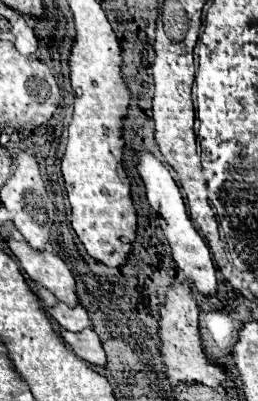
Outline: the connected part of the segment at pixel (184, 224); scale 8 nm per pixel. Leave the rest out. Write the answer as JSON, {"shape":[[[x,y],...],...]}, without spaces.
{"shape":[[[142,151],[140,153],[140,161],[138,161],[138,173],[144,181],[144,187],[146,187],[146,197],[148,197],[148,203],[152,205],[152,209],[162,217],[160,219],[160,227],[162,231],[166,233],[168,237],[168,243],[172,247],[172,257],[178,265],[178,269],[182,271],[182,275],[186,279],[190,279],[194,283],[194,287],[204,293],[204,295],[212,295],[216,293],[216,287],[218,287],[218,281],[216,281],[216,267],[214,267],[214,261],[212,261],[212,255],[210,255],[210,249],[206,247],[206,243],[202,241],[202,237],[198,235],[198,231],[194,229],[188,213],[186,213],[186,205],[184,205],[184,199],[180,195],[180,189],[172,177],[172,173],[166,169],[166,165],[156,157],[152,155],[150,151]]]}

